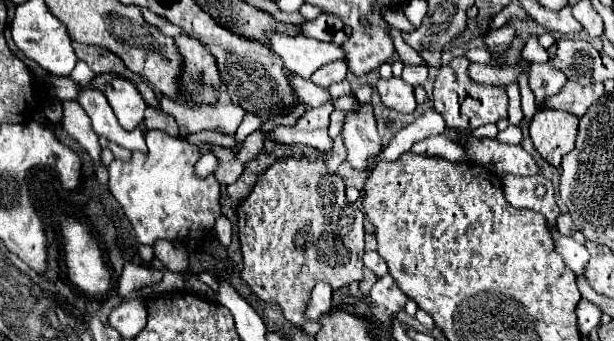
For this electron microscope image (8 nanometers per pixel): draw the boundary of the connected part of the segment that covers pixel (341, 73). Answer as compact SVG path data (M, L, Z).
M334 63L334 65L324 65L318 71L314 71L314 75L310 77L310 81L318 87L328 89L332 83L344 81L348 73L348 67L344 67L344 63Z

